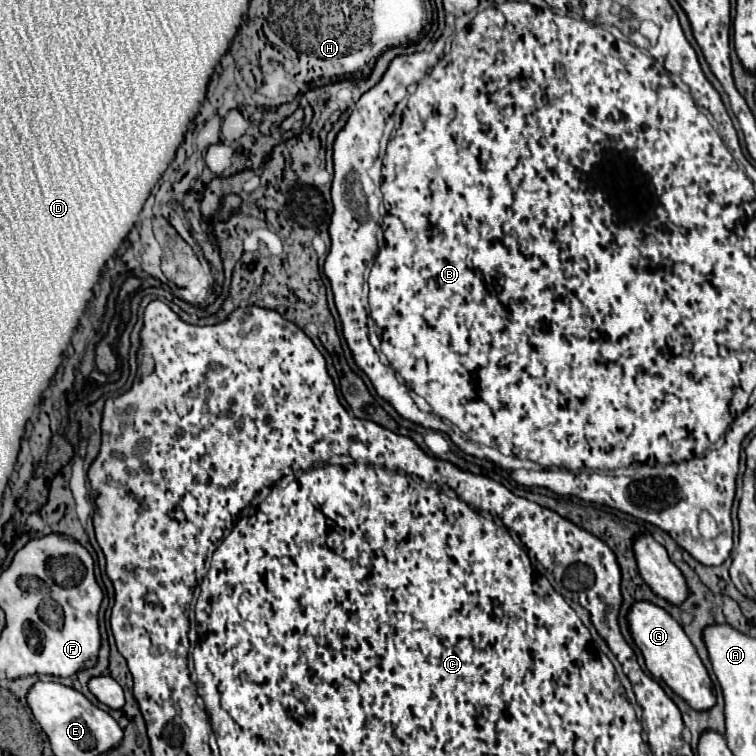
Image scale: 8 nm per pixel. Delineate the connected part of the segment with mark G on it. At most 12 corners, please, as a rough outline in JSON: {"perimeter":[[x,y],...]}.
{"perimeter":[[636,602],[628,624],[646,668],[694,710],[714,684],[682,626]]}

